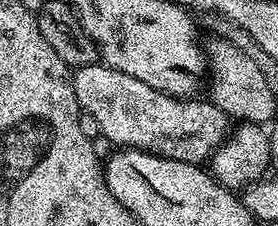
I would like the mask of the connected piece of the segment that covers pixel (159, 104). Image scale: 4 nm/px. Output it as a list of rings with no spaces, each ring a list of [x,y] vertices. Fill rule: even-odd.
[[[101,62],[77,69],[73,73],[72,83],[79,109],[90,112],[97,119],[101,135],[105,139],[110,139],[114,146],[139,148],[140,151],[150,152],[153,156],[163,156],[176,162],[202,166],[213,157],[231,131],[231,121],[224,114],[224,110],[220,110],[218,105],[209,99],[206,101],[198,100],[199,98],[182,99],[169,96],[148,86],[148,82],[140,82],[140,78],[132,78],[132,74],[124,74]]]

